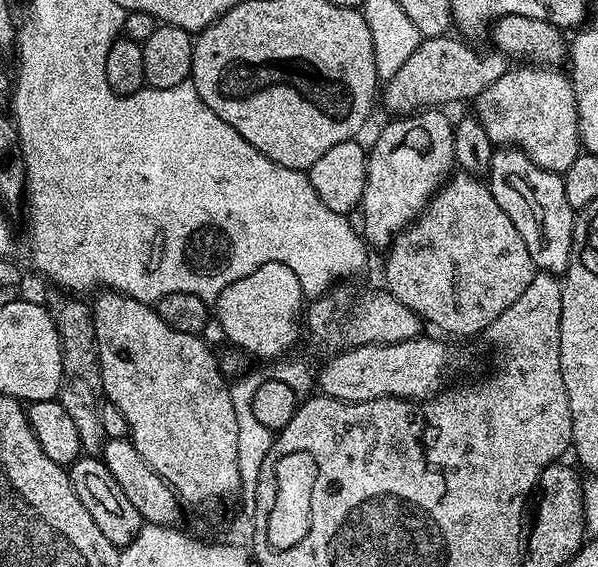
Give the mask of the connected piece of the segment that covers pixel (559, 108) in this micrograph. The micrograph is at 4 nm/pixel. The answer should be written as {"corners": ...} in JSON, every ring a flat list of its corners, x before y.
{"corners":[[523,66,527,68,508,67,505,74,501,74,501,78,497,78,497,82,493,82,493,86,489,86,473,101,473,115,475,119,481,122,481,126,485,126,485,130,489,134,492,144,496,146,510,146,524,152,530,160,537,166,541,166,550,172,564,173,569,170,569,166,573,166,573,162,581,154,581,145,579,142,579,115,577,114,577,102,575,101,575,86,571,83,571,77,566,71,560,70,555,66]]}

